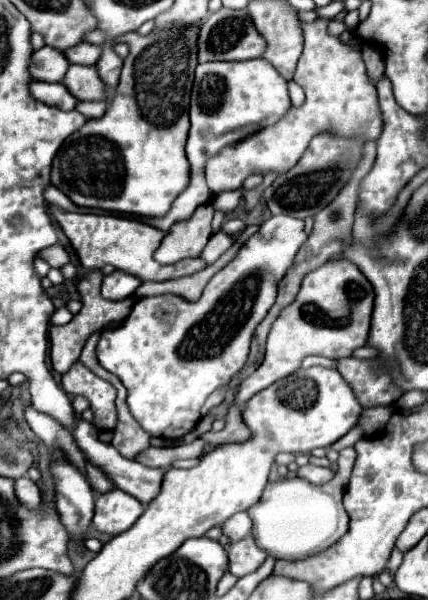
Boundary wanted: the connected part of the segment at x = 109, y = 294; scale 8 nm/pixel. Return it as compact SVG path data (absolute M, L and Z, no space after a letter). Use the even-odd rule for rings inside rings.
M115 270L115 272L111 272L111 274L107 274L103 278L101 292L103 292L103 296L107 300L123 300L123 298L133 296L139 284L141 284L141 280L137 276L121 272L121 270Z

